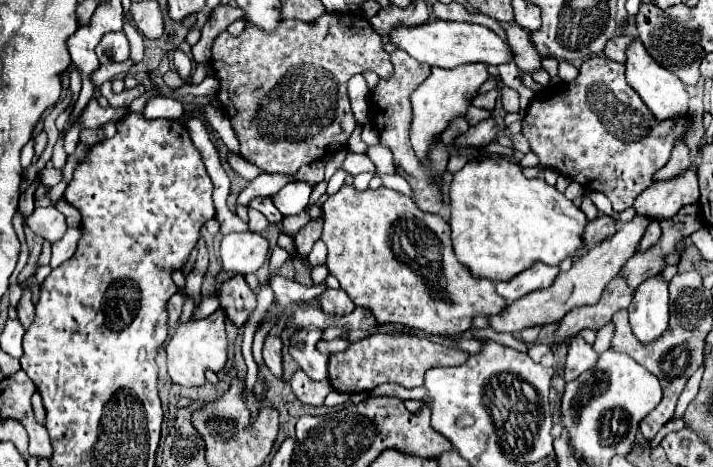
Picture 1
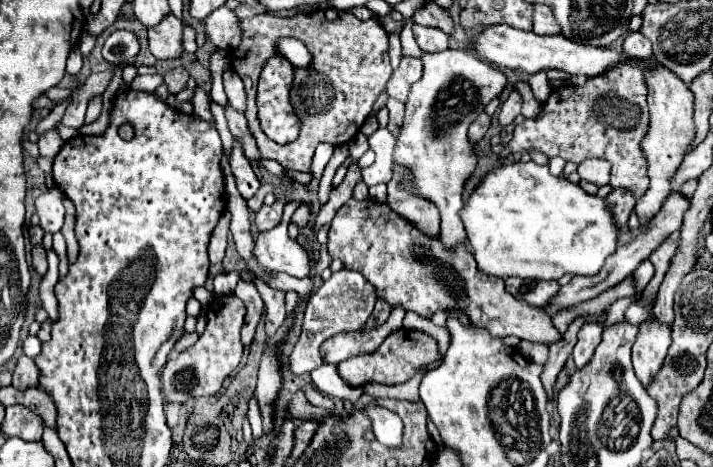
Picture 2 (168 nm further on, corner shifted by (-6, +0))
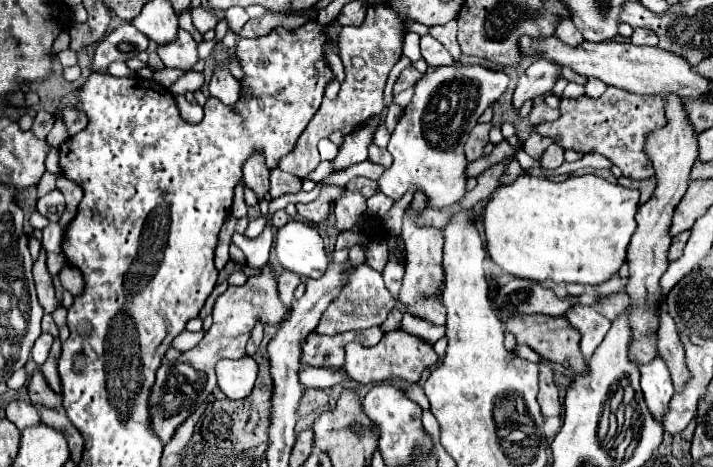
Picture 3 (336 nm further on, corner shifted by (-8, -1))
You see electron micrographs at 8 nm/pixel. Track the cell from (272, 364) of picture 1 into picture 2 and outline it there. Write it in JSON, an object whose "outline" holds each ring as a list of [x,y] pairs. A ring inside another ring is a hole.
{"outline":[[[254,280],[264,304],[266,304],[266,334],[270,336],[276,332],[284,320],[286,320],[286,310],[284,310],[284,292],[270,288],[264,280]]]}

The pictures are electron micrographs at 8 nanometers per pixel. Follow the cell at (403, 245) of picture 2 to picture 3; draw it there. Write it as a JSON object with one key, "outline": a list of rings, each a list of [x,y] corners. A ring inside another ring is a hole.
{"outline":[[[500,315],[500,319],[502,319],[506,331],[514,333],[518,343],[532,347],[542,359],[548,359],[552,363],[560,363],[562,367],[566,367],[574,375],[588,373],[588,361],[580,353],[580,331],[576,331],[564,315],[560,315],[560,317],[512,315],[512,319],[508,319],[508,315]]]}

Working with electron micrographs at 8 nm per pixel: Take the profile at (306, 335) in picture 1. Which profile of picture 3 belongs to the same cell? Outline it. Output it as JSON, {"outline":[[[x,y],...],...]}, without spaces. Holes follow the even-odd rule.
{"outline":[[[358,265],[354,269],[350,269],[350,283],[342,289],[342,293],[328,305],[328,309],[322,315],[320,325],[316,327],[316,333],[320,335],[336,335],[342,333],[346,329],[370,329],[370,327],[380,327],[388,313],[392,309],[396,309],[396,301],[390,295],[390,291],[386,289],[382,275],[378,271],[374,271],[372,267]]]}

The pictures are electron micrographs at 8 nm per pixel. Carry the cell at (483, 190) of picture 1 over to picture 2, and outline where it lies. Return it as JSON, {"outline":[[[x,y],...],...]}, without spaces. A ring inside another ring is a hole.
{"outline":[[[530,162],[502,164],[482,178],[482,182],[470,194],[460,214],[472,256],[478,264],[478,272],[500,278],[536,278],[558,280],[564,274],[594,276],[604,266],[604,260],[616,250],[618,226],[612,220],[606,200],[588,196],[580,186],[572,184],[564,176],[552,176],[548,166],[536,166]]]}

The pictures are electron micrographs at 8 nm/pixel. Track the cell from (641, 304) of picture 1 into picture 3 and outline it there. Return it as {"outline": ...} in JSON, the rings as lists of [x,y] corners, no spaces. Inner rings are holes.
{"outline":[[[656,357],[648,367],[640,367],[640,385],[644,391],[644,401],[652,413],[652,417],[662,423],[668,413],[668,403],[674,395],[674,387],[668,375],[668,367],[664,367],[664,359]]]}

